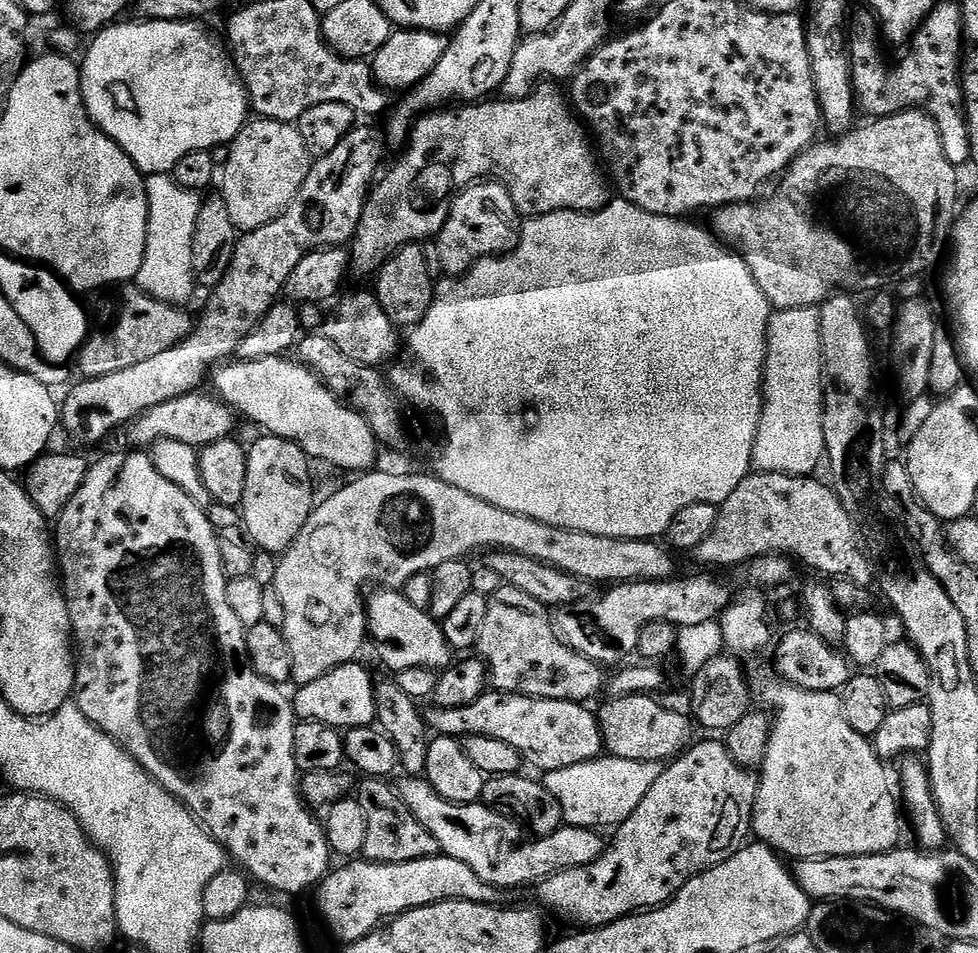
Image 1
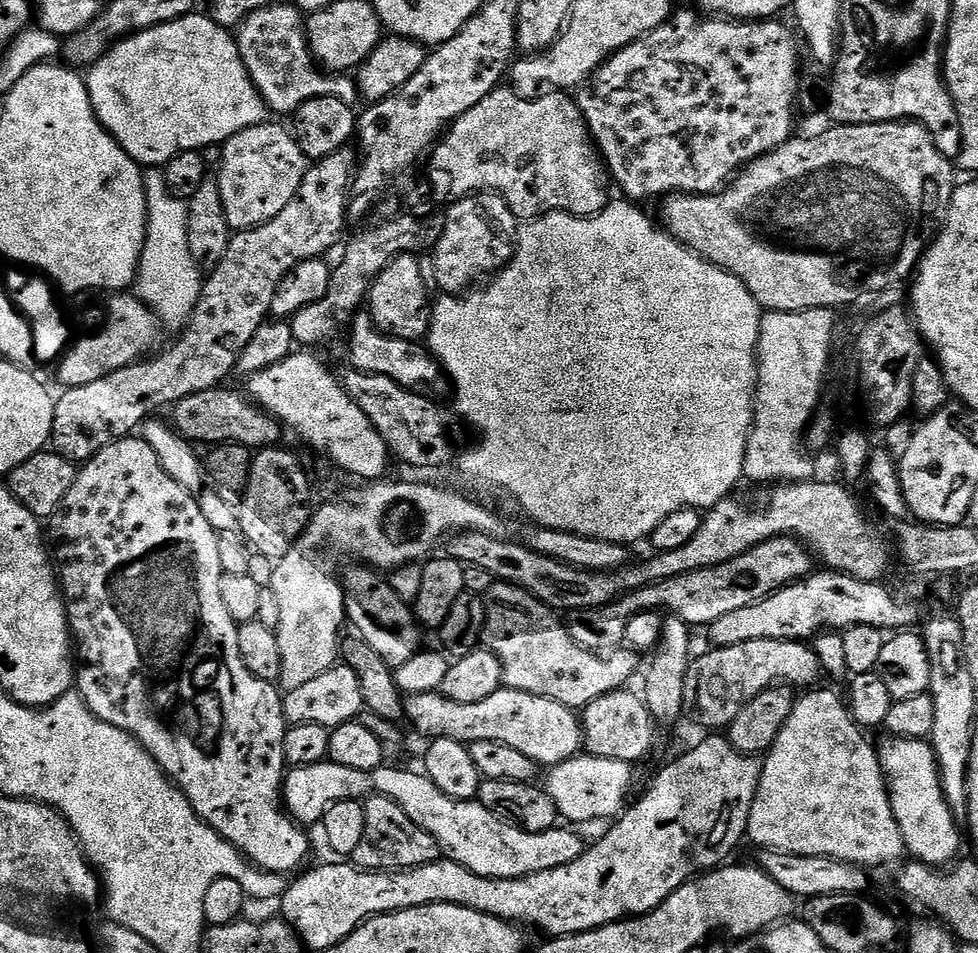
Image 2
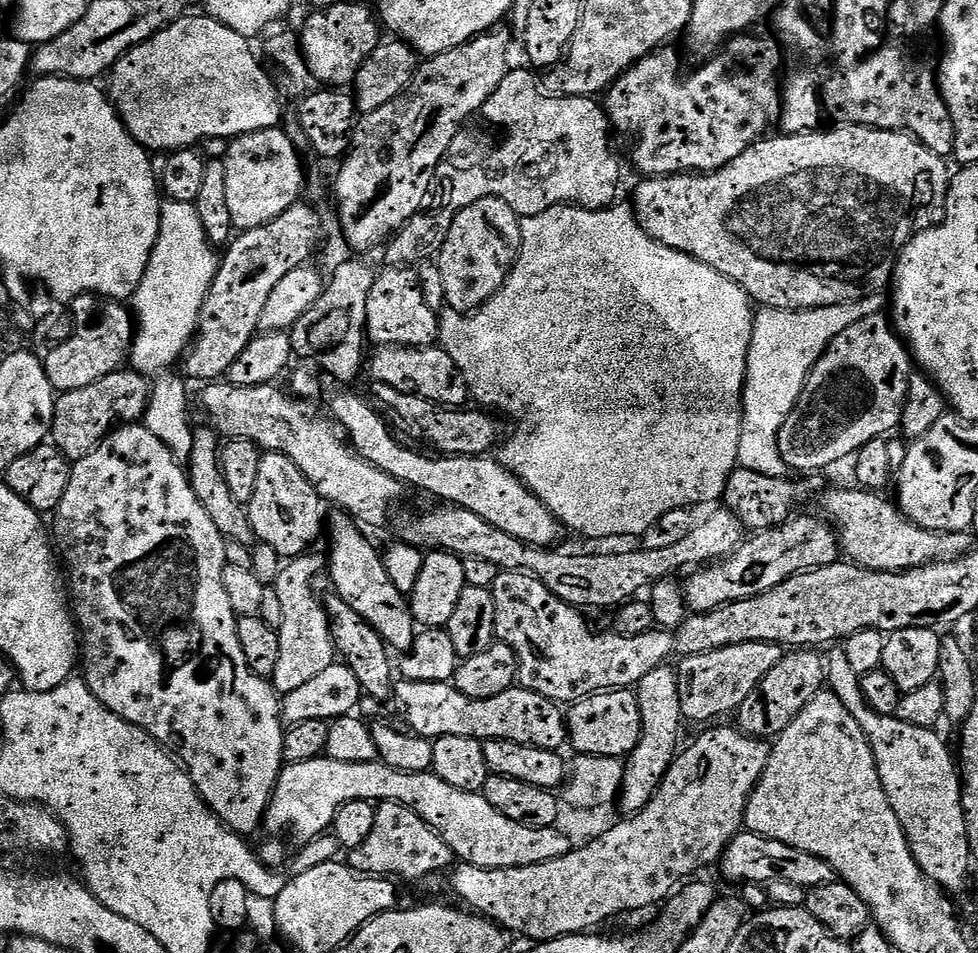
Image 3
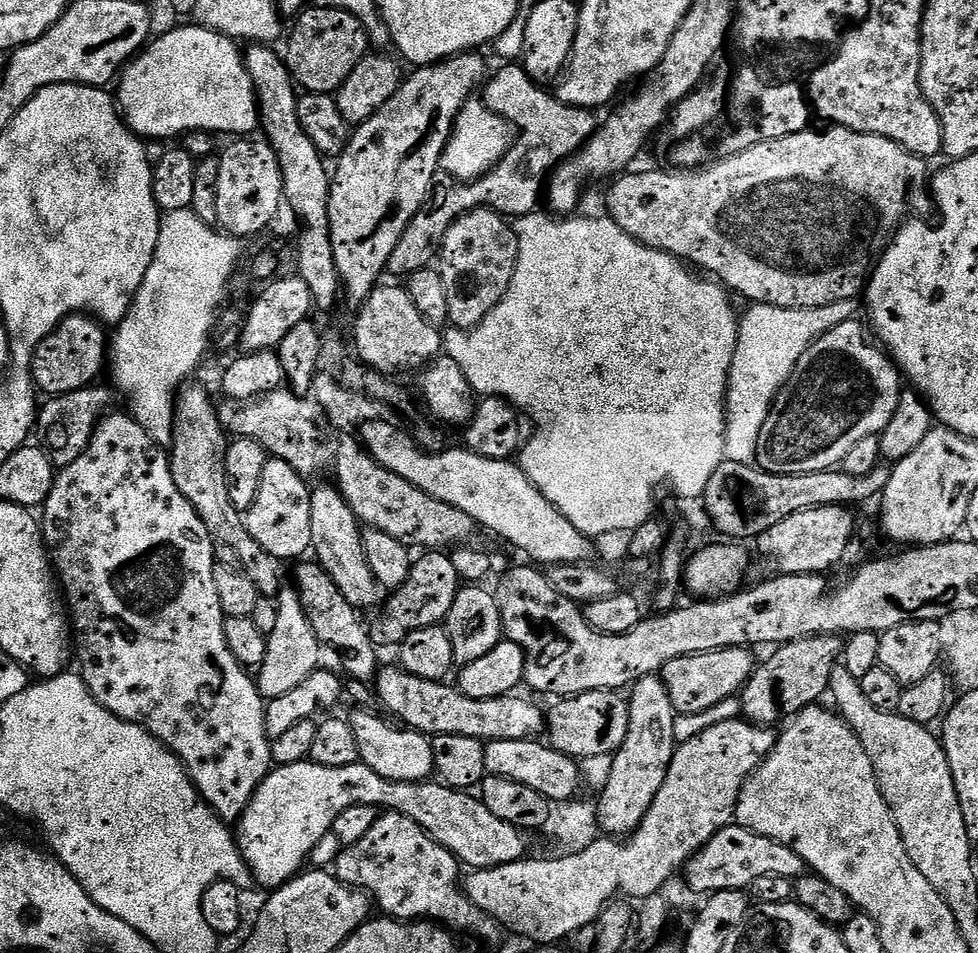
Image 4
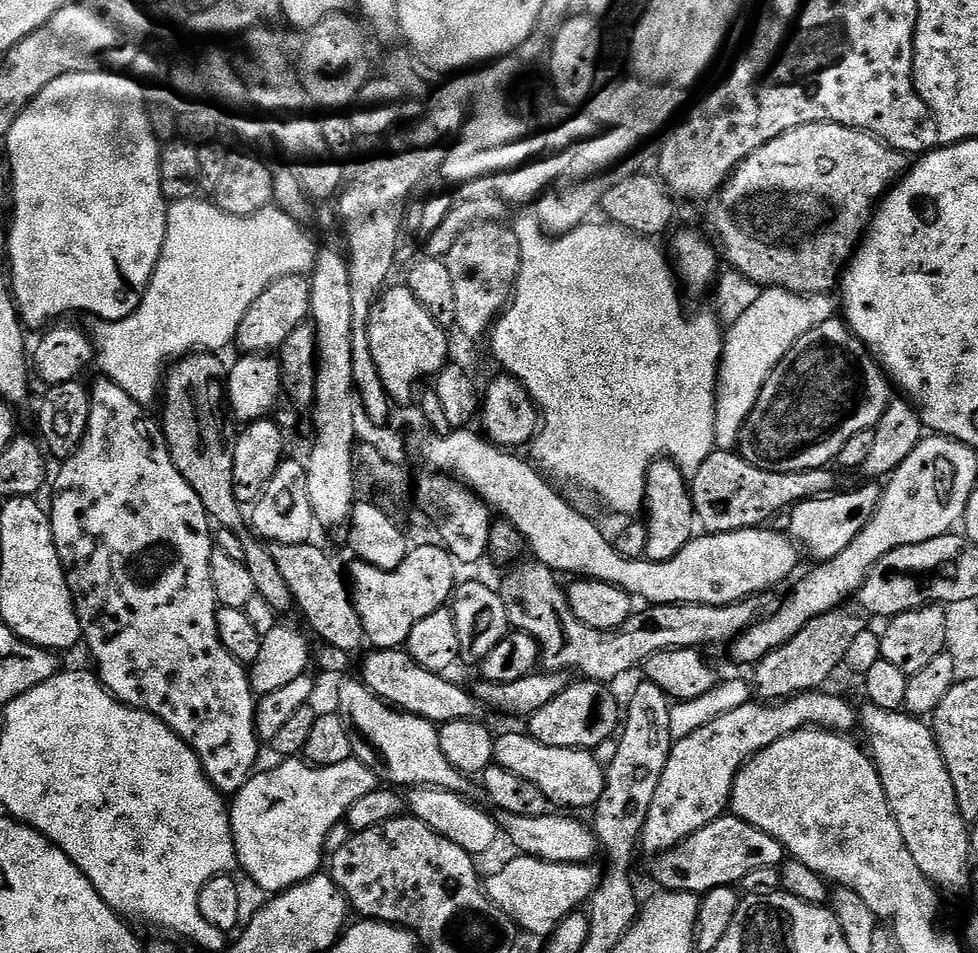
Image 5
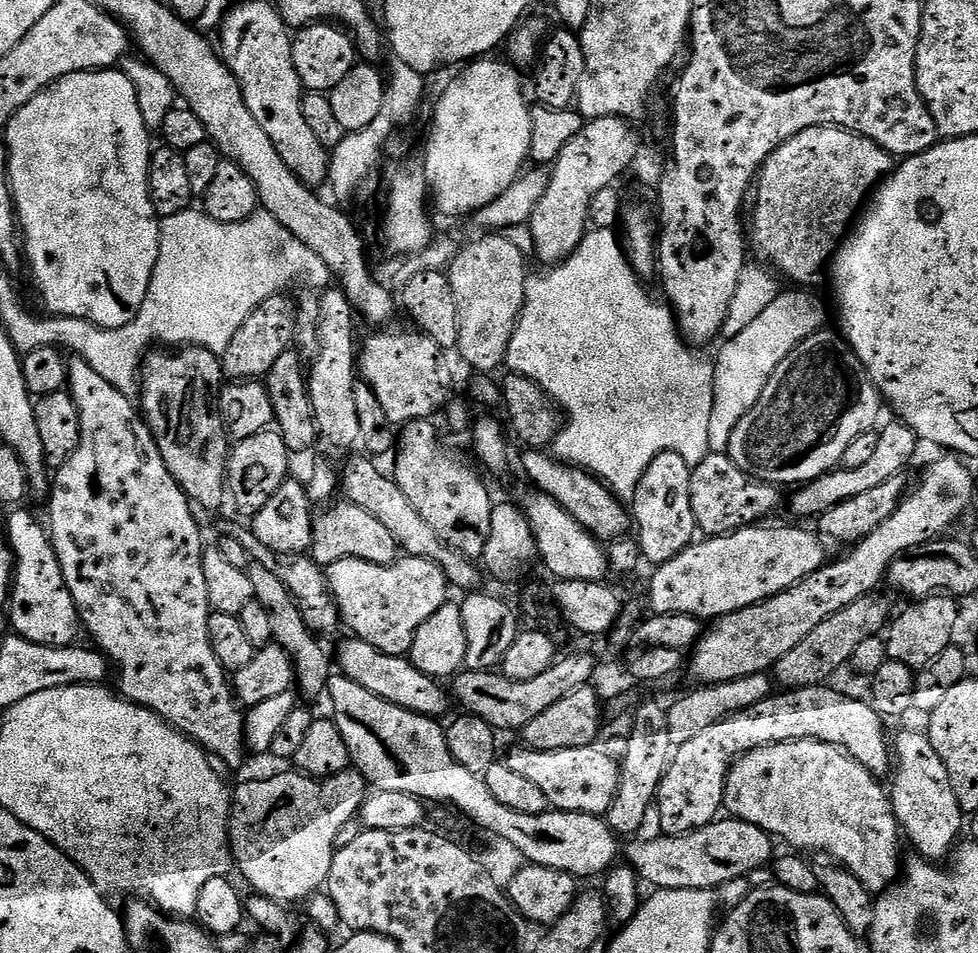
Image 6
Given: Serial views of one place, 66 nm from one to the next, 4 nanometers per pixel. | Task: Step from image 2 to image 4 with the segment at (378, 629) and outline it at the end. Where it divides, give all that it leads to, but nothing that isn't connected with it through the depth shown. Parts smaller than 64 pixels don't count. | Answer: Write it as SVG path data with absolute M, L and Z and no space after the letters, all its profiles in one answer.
M331 483L312 488L312 505L310 506L310 530L312 531L311 551L316 552L315 559L334 578L334 586L342 590L342 598L350 602L355 608L367 610L376 603L381 603L382 589L380 581L372 573L368 565L366 550L364 549L364 532L357 520L354 510L350 506L340 489Z

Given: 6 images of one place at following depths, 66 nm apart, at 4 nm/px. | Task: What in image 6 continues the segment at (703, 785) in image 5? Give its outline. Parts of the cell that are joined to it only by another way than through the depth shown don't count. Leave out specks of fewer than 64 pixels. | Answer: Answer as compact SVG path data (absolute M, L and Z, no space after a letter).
M832 686L793 688L781 691L781 696L769 694L765 700L753 702L746 710L727 716L690 738L690 742L679 745L660 780L659 831L665 836L685 836L713 823L724 808L728 772L737 759L756 748L784 744L787 740L821 740L823 744L833 744L849 752L873 776L884 778L887 772L889 775L894 756L880 713L867 699L851 700L828 687Z

